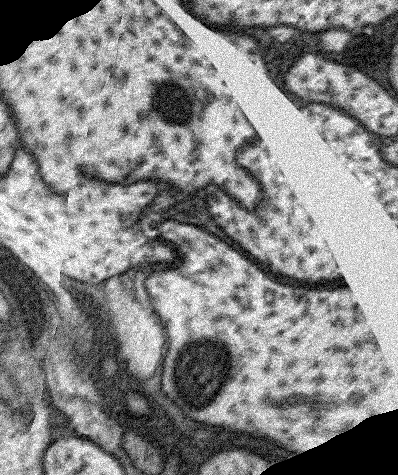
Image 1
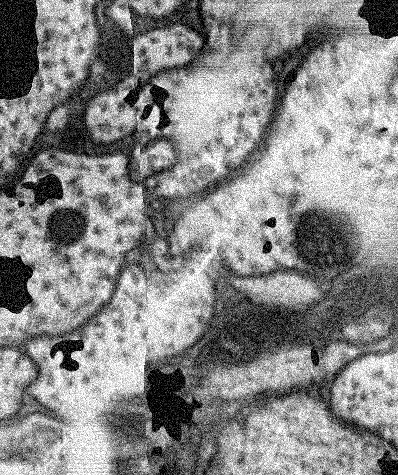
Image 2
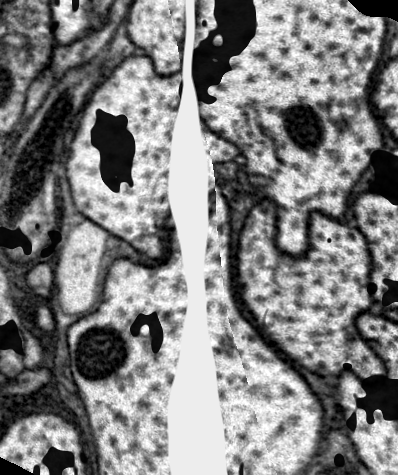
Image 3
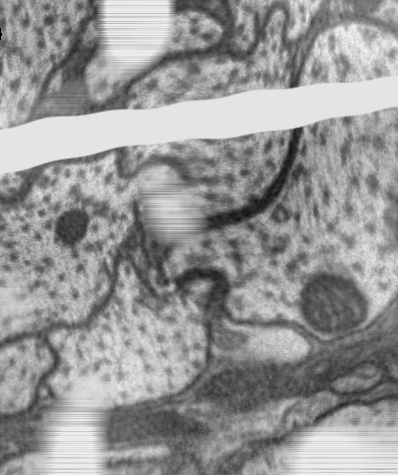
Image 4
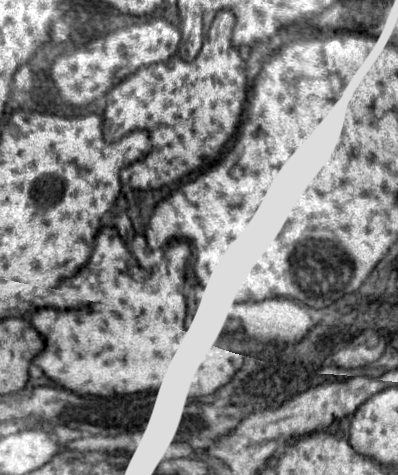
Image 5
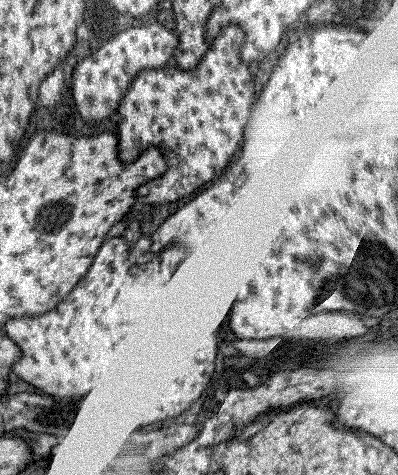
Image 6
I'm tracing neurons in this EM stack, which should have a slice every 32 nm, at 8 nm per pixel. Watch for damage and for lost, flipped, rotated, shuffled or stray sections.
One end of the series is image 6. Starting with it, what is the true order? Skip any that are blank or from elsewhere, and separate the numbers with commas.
6, 2, 5, 4, 1, 3

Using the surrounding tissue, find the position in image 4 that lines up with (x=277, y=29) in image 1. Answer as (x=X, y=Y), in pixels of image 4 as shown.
(x=48, y=89)

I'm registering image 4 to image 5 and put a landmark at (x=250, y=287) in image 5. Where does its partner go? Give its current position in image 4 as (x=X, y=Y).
(x=257, y=310)

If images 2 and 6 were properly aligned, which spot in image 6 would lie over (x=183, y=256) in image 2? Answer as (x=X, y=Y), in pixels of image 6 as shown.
(x=161, y=251)

